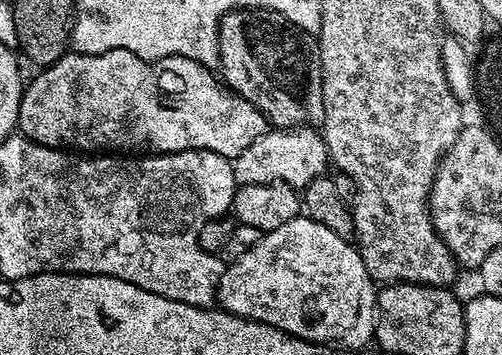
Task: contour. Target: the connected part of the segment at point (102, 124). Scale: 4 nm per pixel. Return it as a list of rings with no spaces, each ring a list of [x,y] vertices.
[[[123,49],[104,51],[103,53],[68,51],[59,61],[47,65],[35,73],[38,74],[31,81],[29,78],[28,84],[22,90],[17,132],[30,141],[35,141],[37,145],[47,145],[50,149],[63,151],[149,151],[154,155],[179,153],[189,149],[207,149],[216,155],[224,155],[233,159],[244,151],[248,151],[248,147],[252,147],[252,143],[256,143],[256,139],[260,139],[260,135],[268,128],[266,116],[248,99],[244,99],[240,94],[223,84],[213,68],[196,63],[187,57],[159,57],[157,61],[146,61],[140,55]]]

